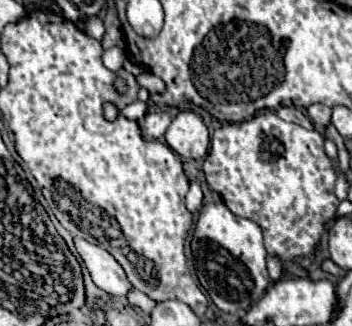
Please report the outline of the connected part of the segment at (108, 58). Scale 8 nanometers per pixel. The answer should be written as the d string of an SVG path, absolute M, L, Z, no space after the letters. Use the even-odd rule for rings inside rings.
M119 47L109 48L103 53L102 61L107 69L119 71L123 67L123 61L125 61L125 51Z

